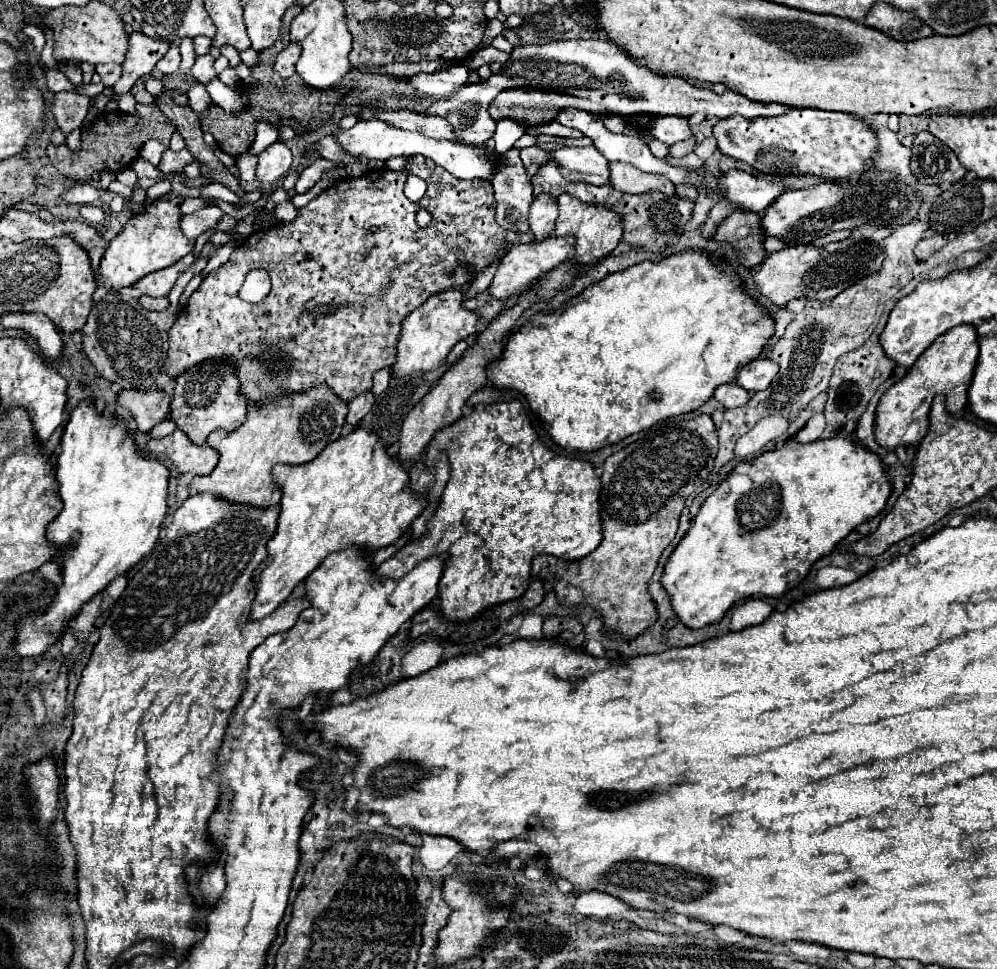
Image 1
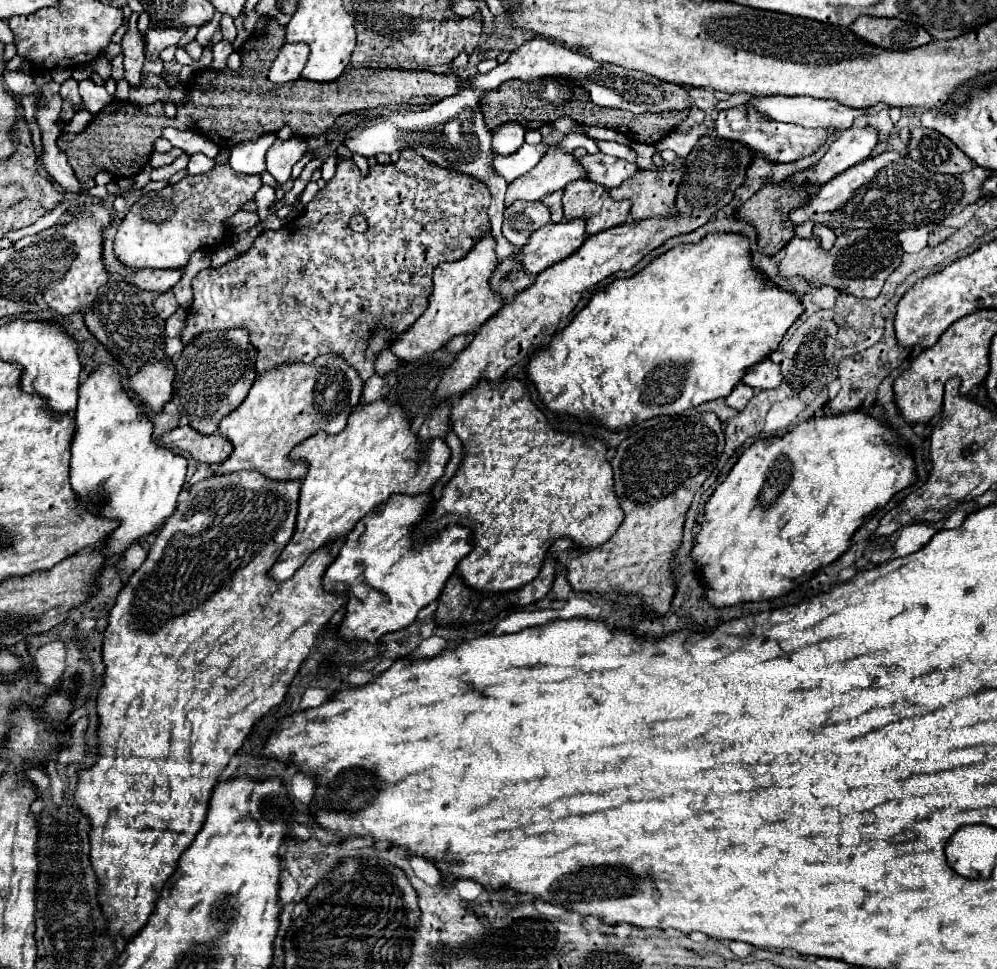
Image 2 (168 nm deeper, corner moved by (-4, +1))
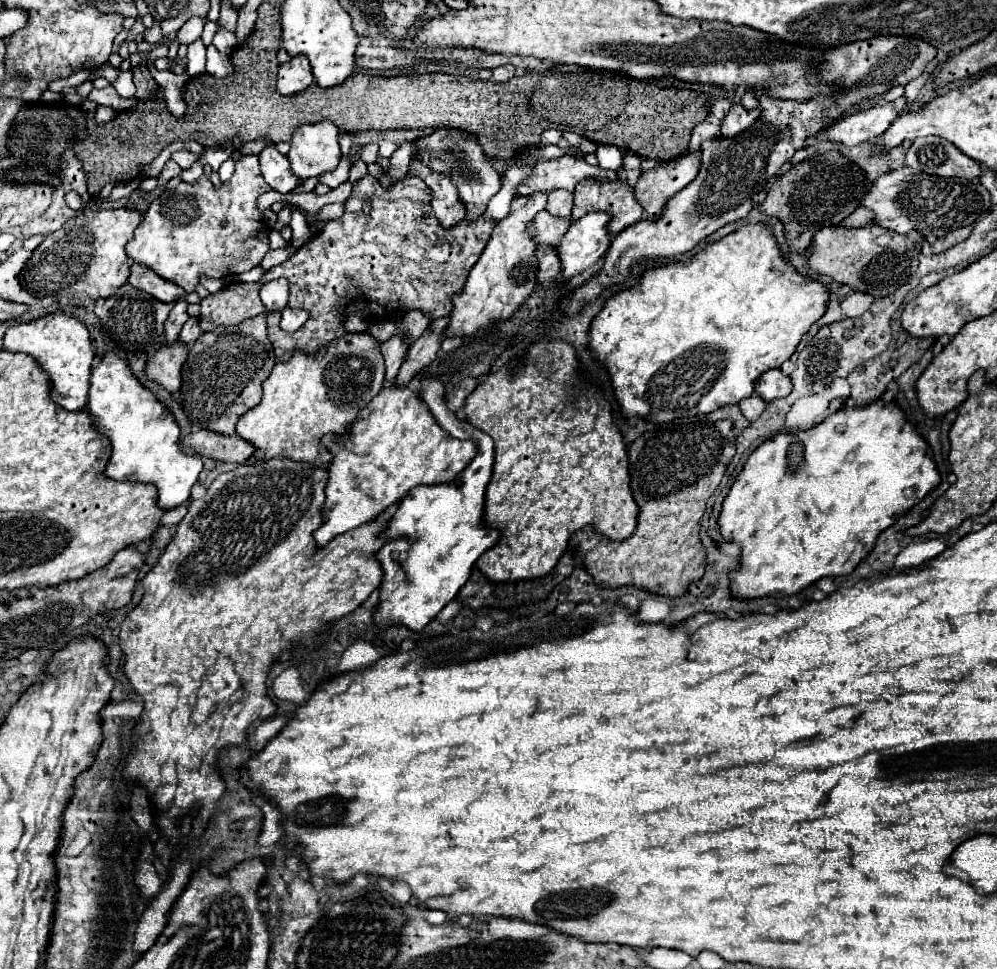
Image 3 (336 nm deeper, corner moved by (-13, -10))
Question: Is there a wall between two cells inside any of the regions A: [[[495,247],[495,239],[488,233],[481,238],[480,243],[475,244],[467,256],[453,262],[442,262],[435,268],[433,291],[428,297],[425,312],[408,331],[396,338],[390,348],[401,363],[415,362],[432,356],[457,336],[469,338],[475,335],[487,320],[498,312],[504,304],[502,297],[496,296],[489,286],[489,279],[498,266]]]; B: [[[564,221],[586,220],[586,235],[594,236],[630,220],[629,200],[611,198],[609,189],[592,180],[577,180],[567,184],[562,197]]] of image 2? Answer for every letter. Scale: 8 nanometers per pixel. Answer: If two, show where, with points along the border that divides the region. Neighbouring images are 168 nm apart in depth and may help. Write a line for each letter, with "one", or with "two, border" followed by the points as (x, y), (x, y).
A: one
B: one

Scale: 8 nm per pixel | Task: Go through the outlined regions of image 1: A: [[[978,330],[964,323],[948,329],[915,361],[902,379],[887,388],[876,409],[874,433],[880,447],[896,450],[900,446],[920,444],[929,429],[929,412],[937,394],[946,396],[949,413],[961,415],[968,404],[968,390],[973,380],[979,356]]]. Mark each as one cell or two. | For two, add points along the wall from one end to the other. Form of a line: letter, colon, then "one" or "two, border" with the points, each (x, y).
A: one

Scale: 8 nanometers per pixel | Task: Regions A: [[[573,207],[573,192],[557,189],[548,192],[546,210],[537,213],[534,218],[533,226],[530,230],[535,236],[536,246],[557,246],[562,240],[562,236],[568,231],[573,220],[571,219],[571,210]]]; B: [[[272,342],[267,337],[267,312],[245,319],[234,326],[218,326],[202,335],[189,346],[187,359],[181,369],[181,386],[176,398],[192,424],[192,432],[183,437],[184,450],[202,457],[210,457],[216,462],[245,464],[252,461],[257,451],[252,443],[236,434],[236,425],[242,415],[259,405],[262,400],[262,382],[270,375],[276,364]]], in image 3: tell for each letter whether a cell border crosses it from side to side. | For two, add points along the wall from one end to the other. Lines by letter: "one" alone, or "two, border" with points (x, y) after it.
A: two, border (545, 210), (555, 216), (570, 218)
B: two, border (192, 431), (206, 427), (218, 433), (235, 434)

